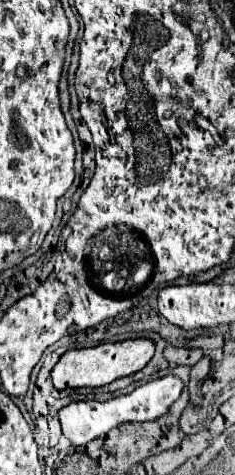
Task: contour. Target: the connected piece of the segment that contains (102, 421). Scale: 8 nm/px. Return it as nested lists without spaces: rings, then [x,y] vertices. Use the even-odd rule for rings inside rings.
[[[163,376],[159,380],[151,380],[139,388],[135,388],[131,394],[125,396],[117,396],[111,398],[107,402],[93,402],[93,400],[85,400],[85,402],[71,402],[69,406],[59,410],[59,420],[61,420],[61,428],[63,434],[71,440],[71,442],[79,442],[83,440],[83,446],[99,436],[105,436],[111,428],[123,424],[123,422],[149,422],[149,420],[157,420],[161,418],[169,406],[179,398],[183,390],[183,382],[177,376]]]

